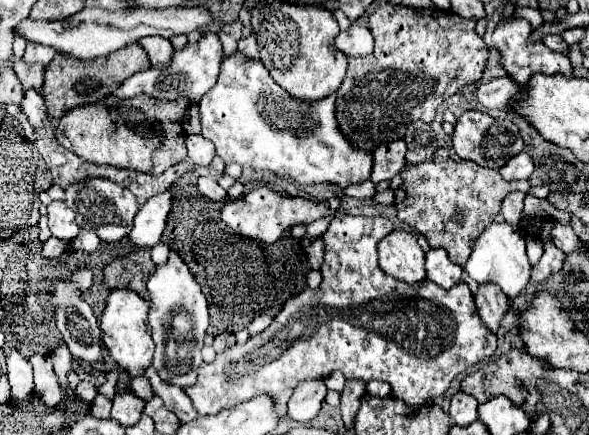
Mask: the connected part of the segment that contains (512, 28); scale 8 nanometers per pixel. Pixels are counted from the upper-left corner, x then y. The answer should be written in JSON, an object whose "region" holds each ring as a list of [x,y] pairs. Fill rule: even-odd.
{"region":[[[511,17],[507,21],[501,21],[495,27],[493,33],[493,43],[495,49],[501,53],[501,63],[507,69],[509,77],[517,83],[517,85],[525,85],[533,73],[545,73],[545,75],[555,75],[561,73],[565,77],[571,77],[571,65],[569,65],[569,57],[563,53],[555,53],[551,49],[547,49],[543,43],[531,43],[529,35],[531,35],[531,25],[521,19],[521,17]]]}

